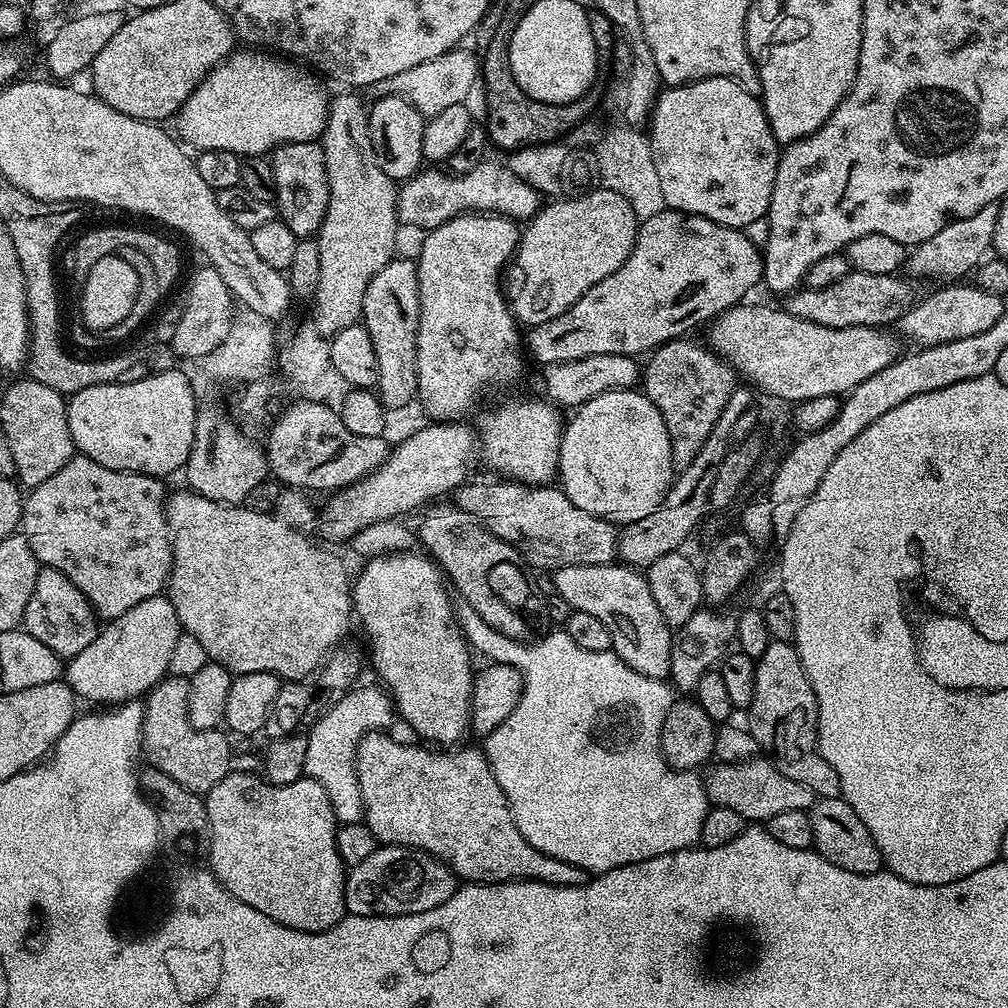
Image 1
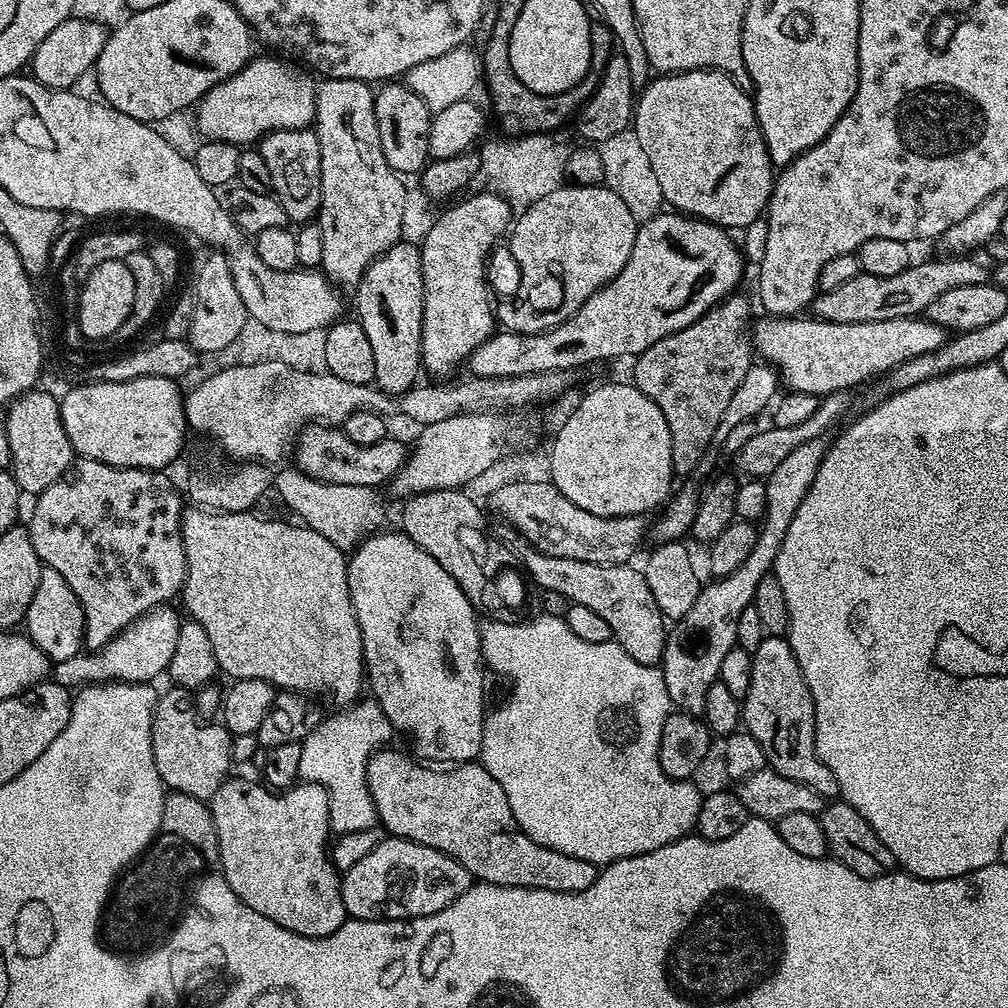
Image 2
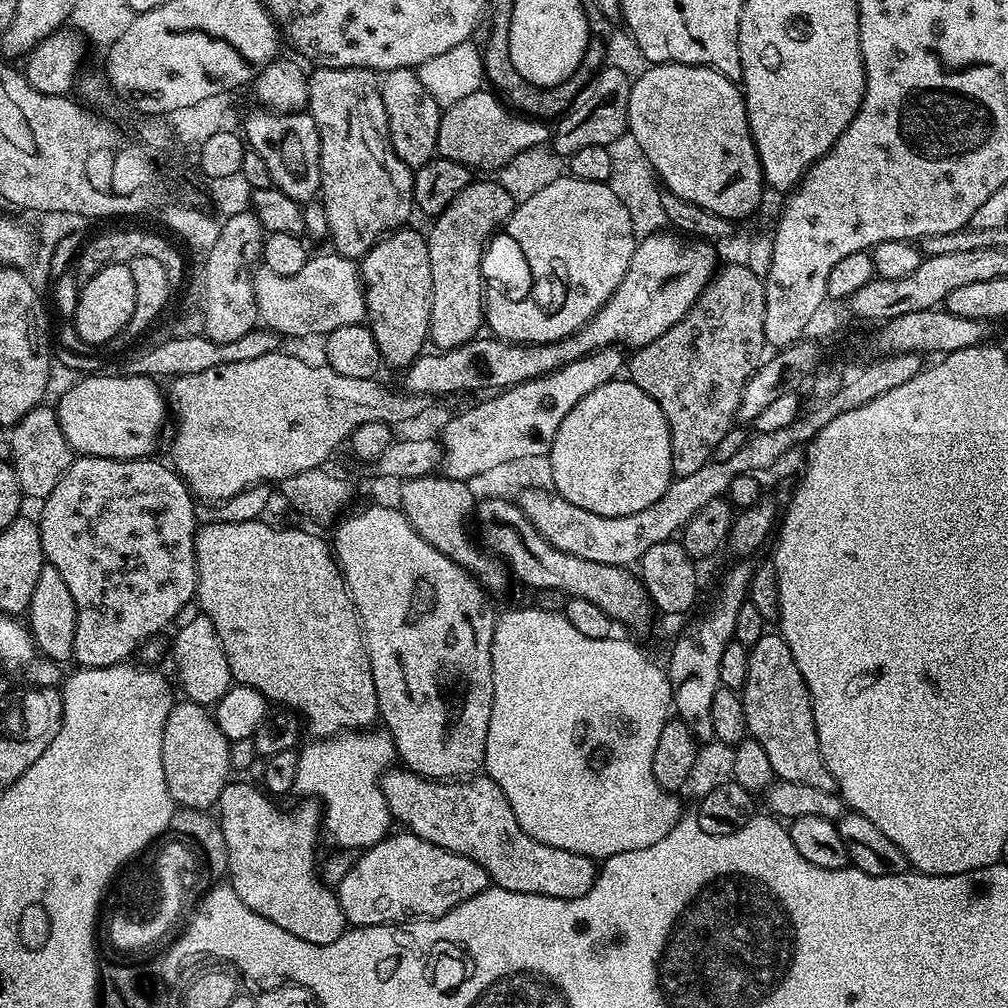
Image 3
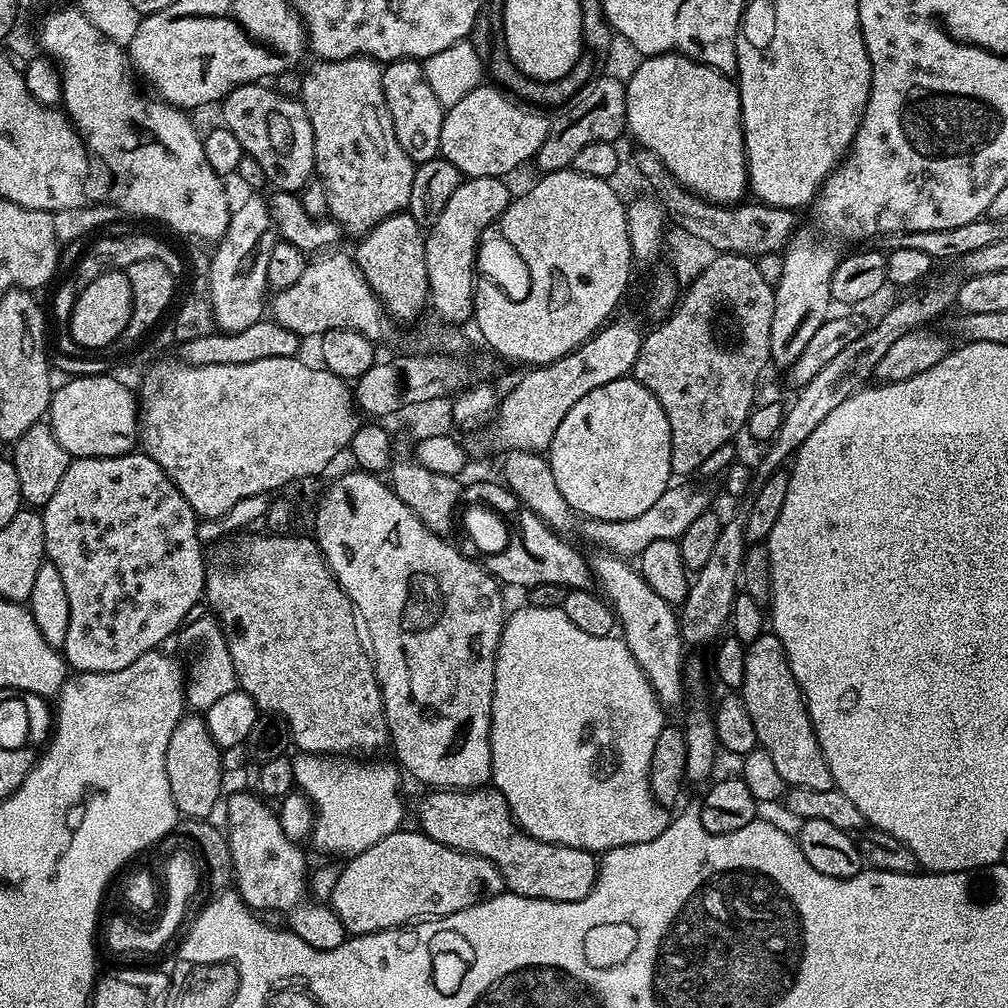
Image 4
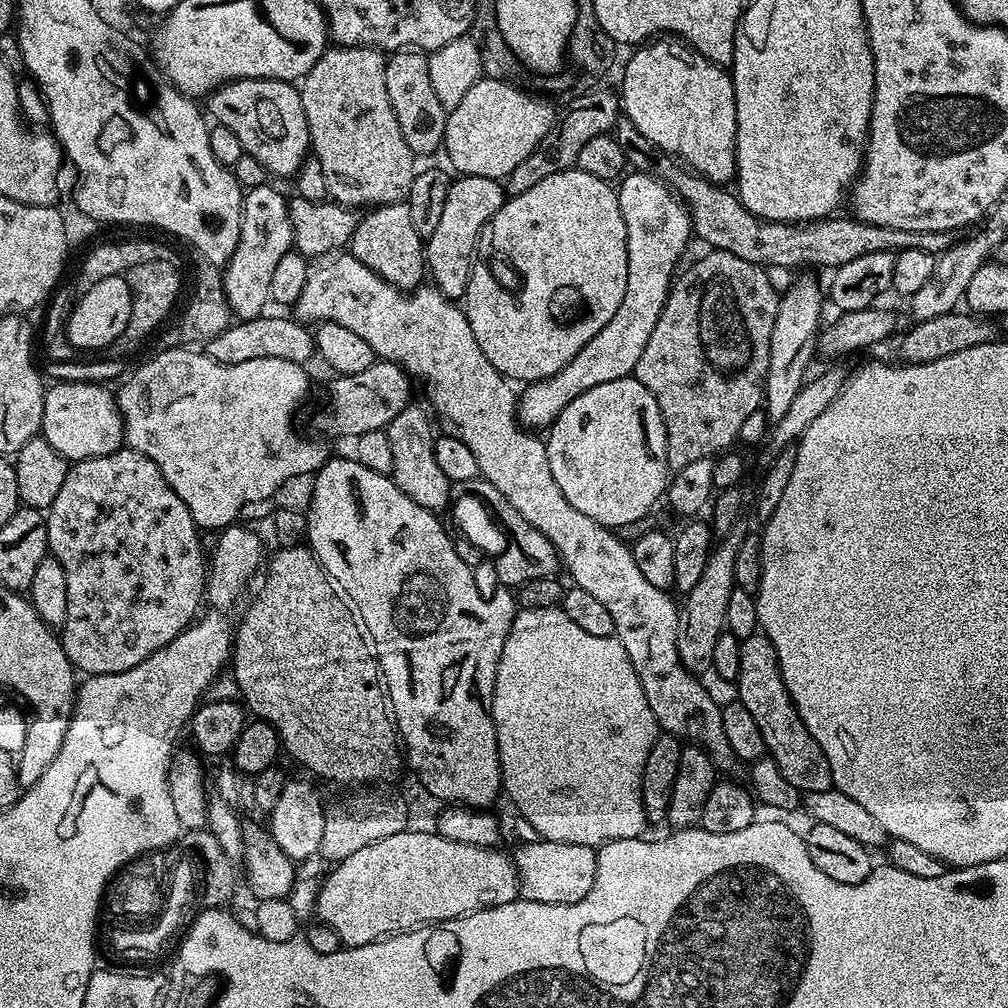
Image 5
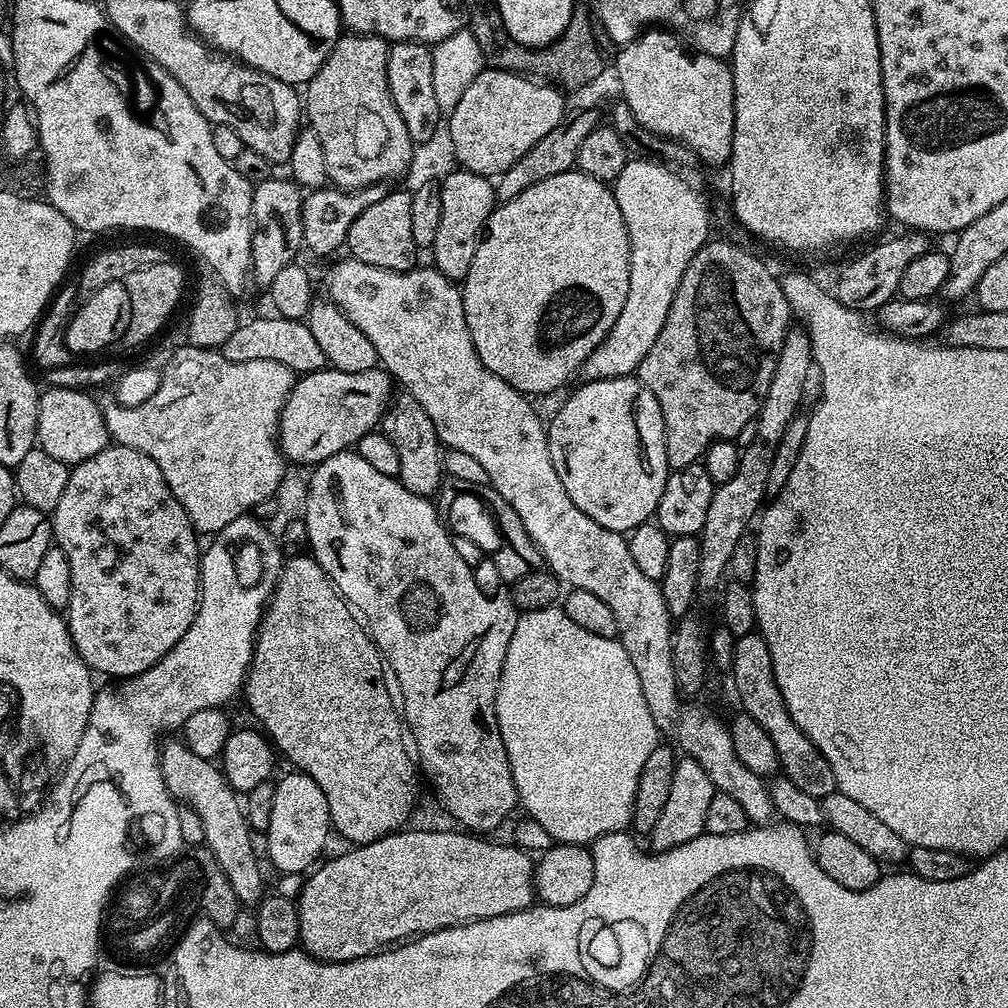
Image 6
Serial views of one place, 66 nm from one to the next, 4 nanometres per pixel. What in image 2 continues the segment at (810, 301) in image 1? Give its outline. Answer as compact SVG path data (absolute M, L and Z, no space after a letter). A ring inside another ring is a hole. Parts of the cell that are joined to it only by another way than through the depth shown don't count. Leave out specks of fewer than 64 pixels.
M948 254L945 260L928 260L925 264L913 263L890 278L878 278L869 272L850 278L835 290L820 292L810 305L810 312L817 320L829 320L835 324L865 324L882 322L886 318L919 316L927 313L930 302L954 290L957 286L978 286L989 283L990 268L972 254Z

